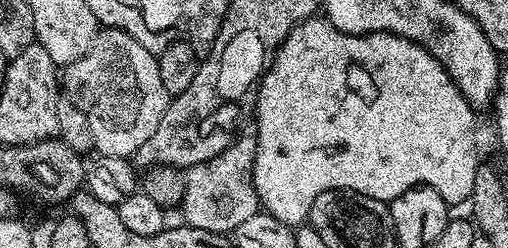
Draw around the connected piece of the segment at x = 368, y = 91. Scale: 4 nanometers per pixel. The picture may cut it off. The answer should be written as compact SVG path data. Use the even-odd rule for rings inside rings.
M310 19L297 26L288 37L281 43L279 55L272 58L271 64L268 66L267 72L259 82L257 91L257 104L255 106L255 124L258 127L258 149L254 155L253 170L251 174L251 181L253 181L253 189L257 192L257 197L261 200L260 208L273 216L276 221L283 225L290 227L300 227L309 219L309 212L311 211L311 203L323 191L331 191L332 189L347 189L350 193L358 193L359 195L367 195L371 199L379 199L386 203L395 200L399 195L403 195L403 191L407 191L416 185L429 185L435 191L439 191L439 195L443 195L443 199L450 207L457 207L460 201L468 202L473 196L473 188L475 187L475 171L479 164L477 158L477 125L473 122L473 113L475 113L474 106L467 103L467 99L459 91L459 87L455 87L455 83L447 75L447 71L442 67L437 60L428 53L421 45L417 45L414 41L408 41L402 37L395 36L394 33L370 33L368 35L358 35L355 33L341 33L334 25L324 19Z

